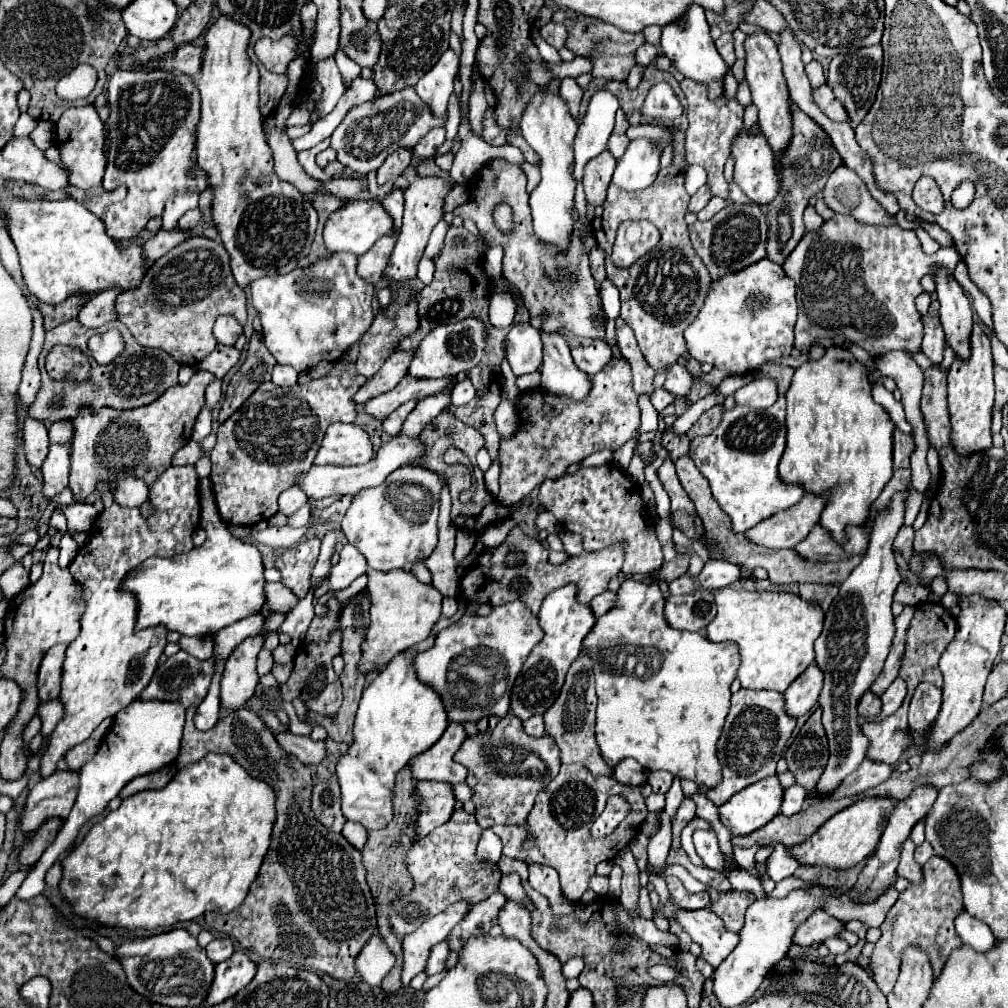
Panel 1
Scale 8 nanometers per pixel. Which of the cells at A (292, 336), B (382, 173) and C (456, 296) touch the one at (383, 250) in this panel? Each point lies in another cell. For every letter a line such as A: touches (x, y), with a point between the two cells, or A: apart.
A: touches (359, 274)
B: apart
C: apart

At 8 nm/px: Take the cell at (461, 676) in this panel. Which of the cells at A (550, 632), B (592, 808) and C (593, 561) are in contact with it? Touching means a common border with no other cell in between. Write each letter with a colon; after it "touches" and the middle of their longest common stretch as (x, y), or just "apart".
A: touches (525, 661)
B: apart
C: touches (519, 601)

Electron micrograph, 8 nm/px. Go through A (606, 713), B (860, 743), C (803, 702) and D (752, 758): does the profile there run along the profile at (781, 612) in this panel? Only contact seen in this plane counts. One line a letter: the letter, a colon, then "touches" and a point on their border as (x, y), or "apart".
A: touches (726, 641)
B: touches (818, 637)
C: touches (797, 676)
D: touches (762, 689)

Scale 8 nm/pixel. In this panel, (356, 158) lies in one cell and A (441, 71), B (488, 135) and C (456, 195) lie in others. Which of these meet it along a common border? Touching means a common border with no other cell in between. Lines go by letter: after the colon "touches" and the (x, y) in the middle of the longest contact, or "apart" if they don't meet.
A: touches (427, 104)
B: apart
C: apart

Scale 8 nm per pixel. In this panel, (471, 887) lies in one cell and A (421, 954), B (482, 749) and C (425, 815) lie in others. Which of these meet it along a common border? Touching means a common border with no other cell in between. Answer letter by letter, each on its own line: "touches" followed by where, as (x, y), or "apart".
A: touches (437, 914)
B: touches (477, 822)
C: touches (437, 826)

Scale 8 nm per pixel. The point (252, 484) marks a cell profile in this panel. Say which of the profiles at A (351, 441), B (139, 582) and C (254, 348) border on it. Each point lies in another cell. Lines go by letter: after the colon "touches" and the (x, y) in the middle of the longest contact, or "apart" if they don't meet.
A: touches (325, 434)
B: touches (215, 502)
C: touches (244, 401)

